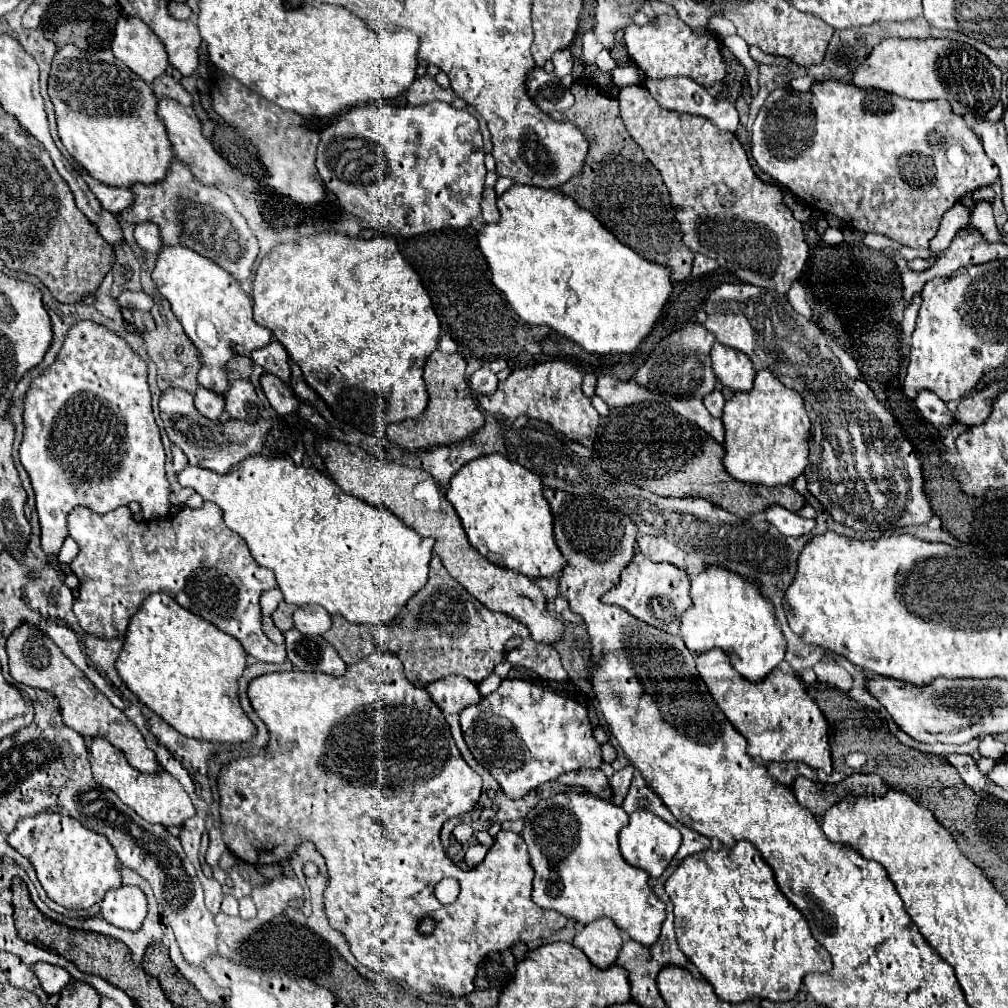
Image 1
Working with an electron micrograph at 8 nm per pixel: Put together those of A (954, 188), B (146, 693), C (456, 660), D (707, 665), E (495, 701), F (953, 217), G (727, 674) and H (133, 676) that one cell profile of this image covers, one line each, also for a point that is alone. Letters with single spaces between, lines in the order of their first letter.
A
B H
C
D G
E
F

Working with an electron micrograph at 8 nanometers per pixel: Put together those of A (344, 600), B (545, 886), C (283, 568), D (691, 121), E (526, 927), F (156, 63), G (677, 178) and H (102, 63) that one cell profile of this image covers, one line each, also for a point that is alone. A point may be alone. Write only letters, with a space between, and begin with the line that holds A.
A C
B
D G
E
F
H

